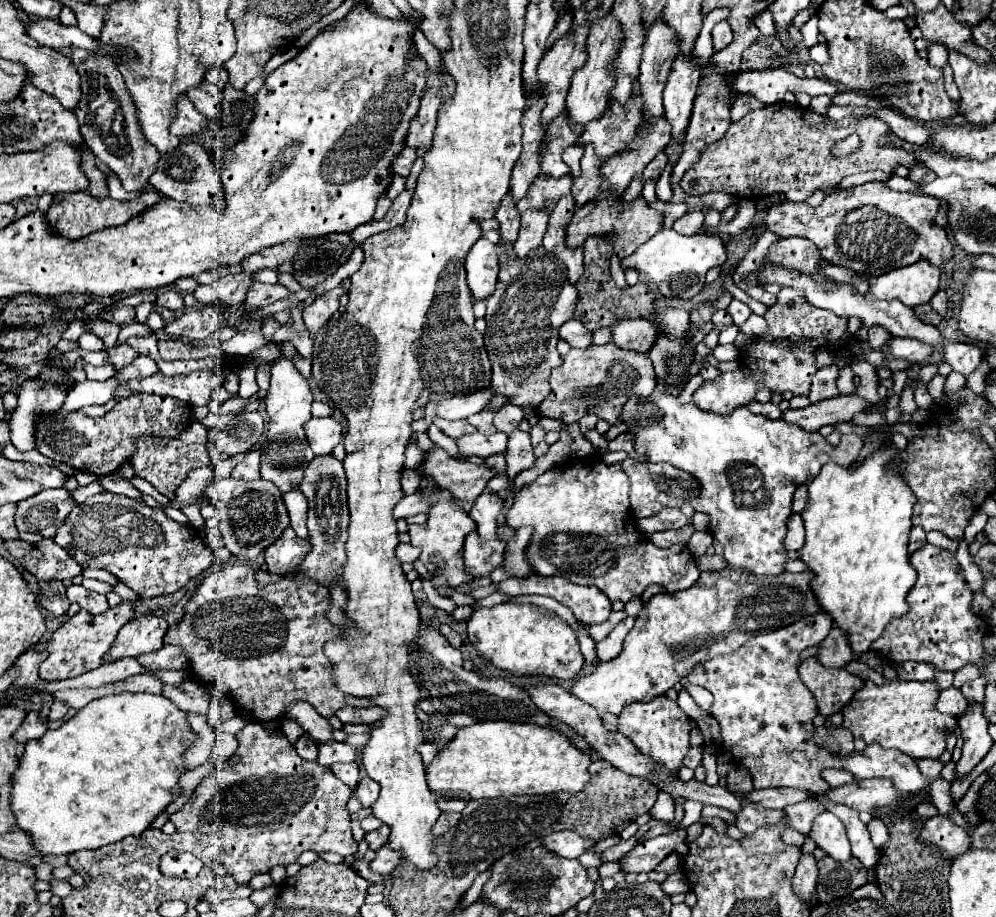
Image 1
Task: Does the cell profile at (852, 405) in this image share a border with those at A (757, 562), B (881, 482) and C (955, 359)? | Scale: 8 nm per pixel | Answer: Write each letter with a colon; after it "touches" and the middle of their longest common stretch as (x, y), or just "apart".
A: touches (798, 426)
B: apart
C: apart

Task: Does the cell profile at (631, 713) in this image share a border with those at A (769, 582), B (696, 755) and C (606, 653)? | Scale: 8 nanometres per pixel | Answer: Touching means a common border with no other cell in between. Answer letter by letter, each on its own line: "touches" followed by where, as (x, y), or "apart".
A: touches (640, 701)
B: touches (685, 756)
C: apart

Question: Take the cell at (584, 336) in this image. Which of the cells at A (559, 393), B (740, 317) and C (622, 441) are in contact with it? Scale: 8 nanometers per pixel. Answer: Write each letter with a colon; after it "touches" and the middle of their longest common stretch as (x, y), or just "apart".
A: touches (583, 348)
B: apart
C: apart

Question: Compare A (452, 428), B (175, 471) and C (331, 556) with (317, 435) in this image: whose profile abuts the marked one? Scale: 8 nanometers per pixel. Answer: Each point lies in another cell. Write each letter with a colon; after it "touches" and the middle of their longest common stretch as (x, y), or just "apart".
A: apart
B: apart
C: touches (324, 454)

